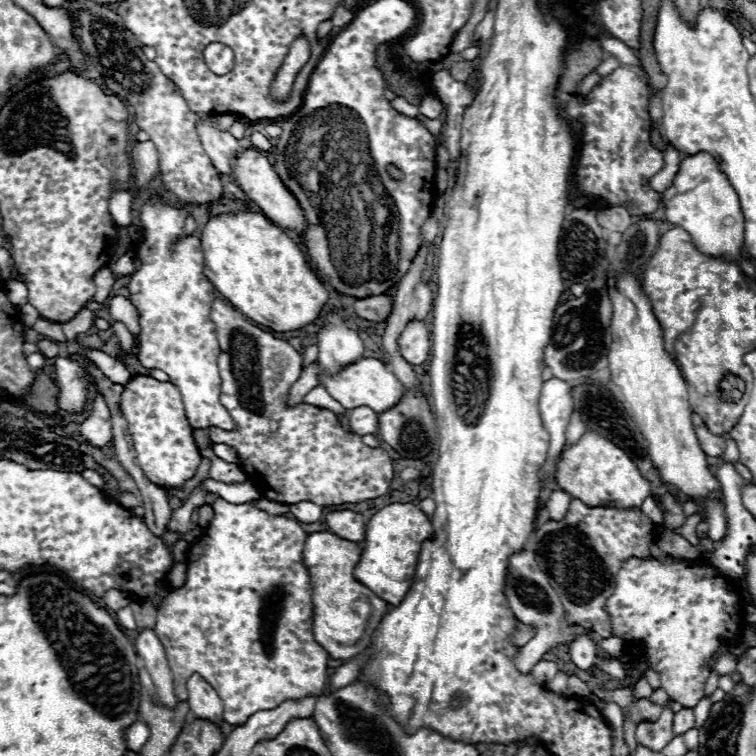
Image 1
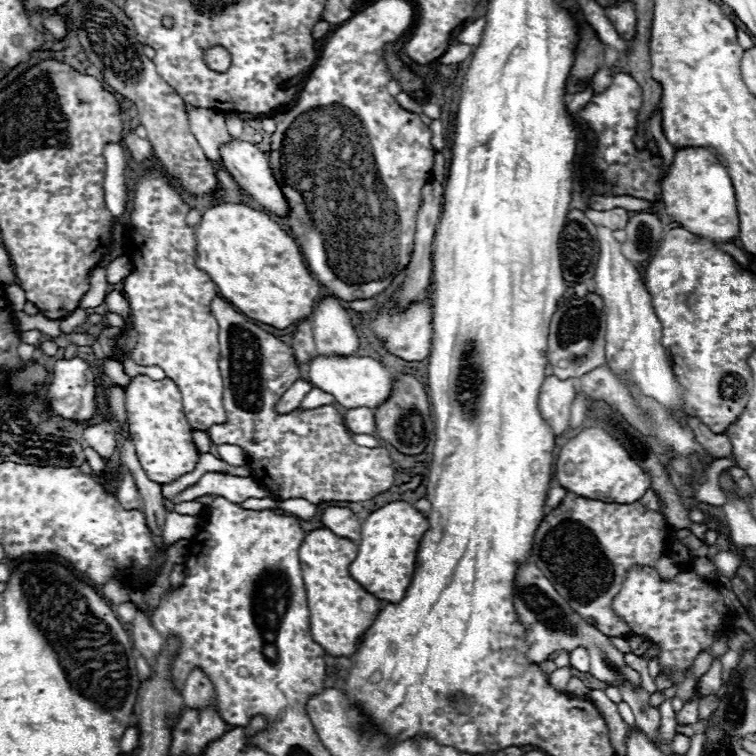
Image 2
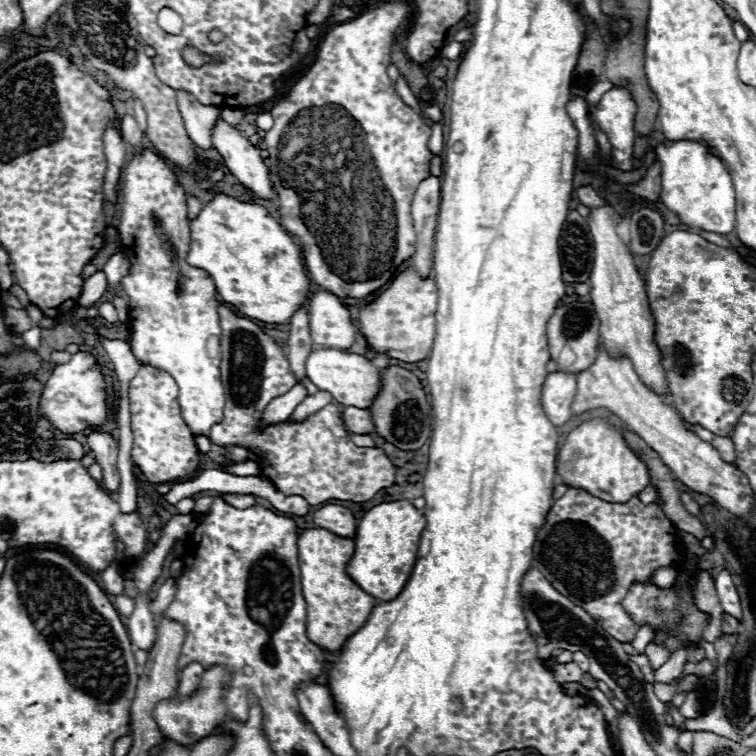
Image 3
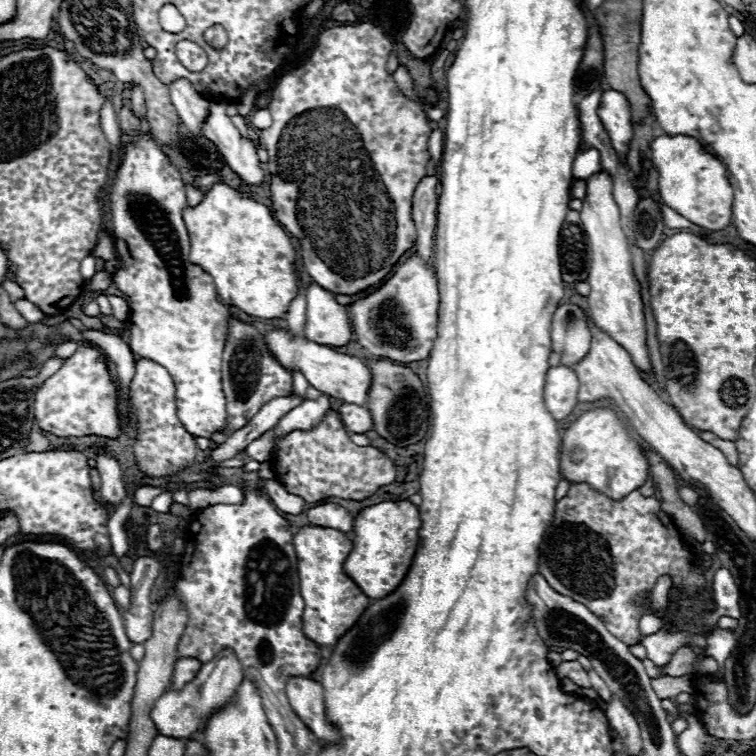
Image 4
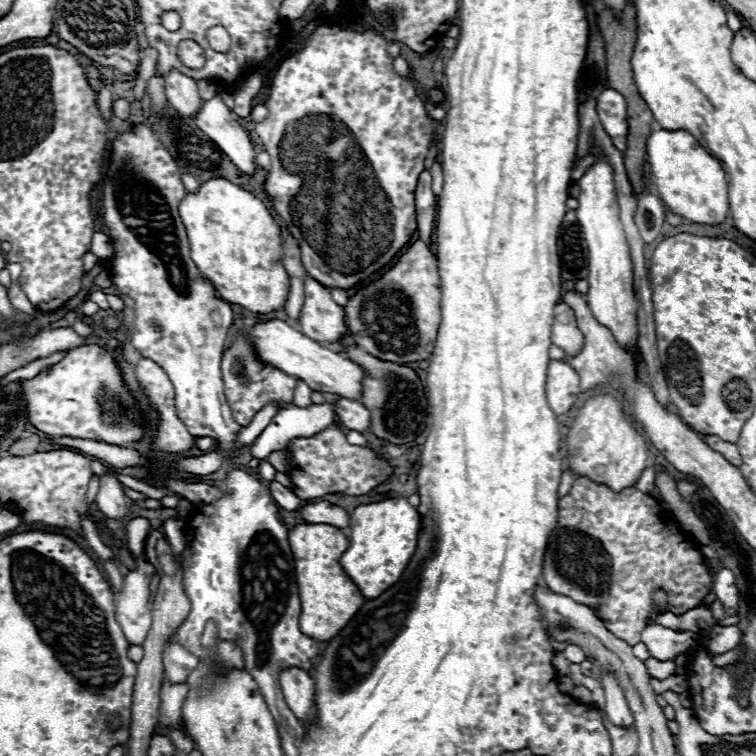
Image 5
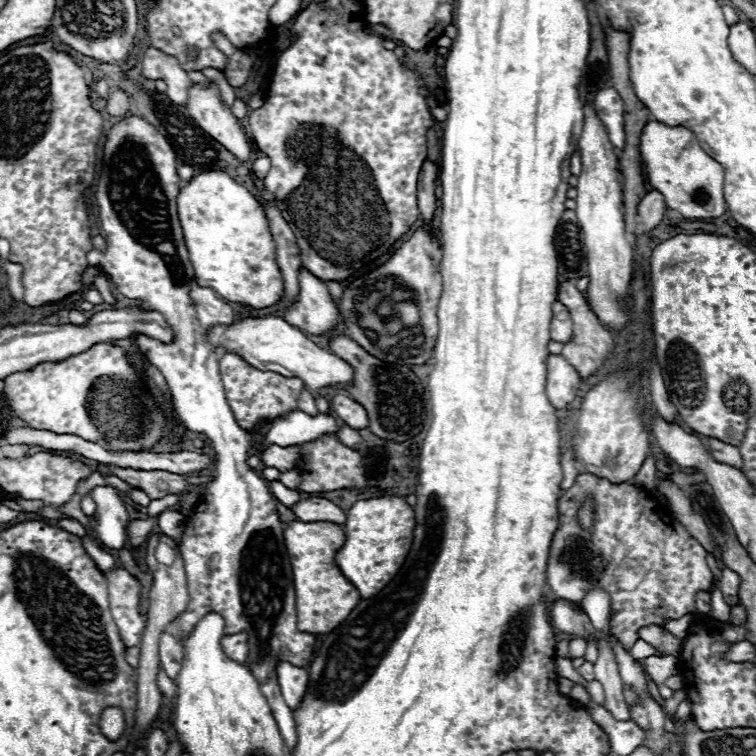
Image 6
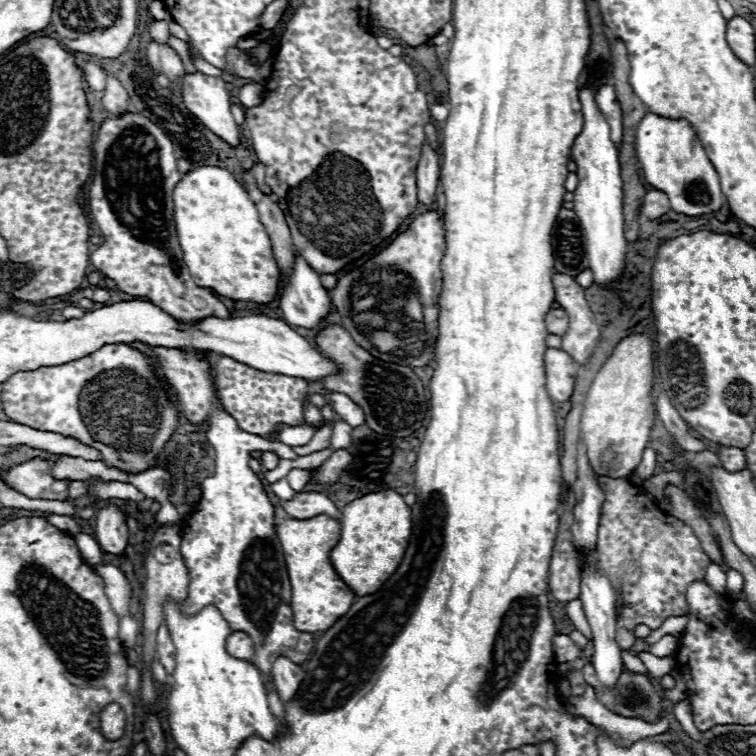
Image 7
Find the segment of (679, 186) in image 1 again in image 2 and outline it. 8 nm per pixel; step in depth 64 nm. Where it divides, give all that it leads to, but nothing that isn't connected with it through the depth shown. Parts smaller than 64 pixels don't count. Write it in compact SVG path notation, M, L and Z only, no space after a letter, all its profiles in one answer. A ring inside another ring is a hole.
M676 148L668 174L662 180L662 202L674 222L714 244L738 236L738 208L732 180L718 158L706 148Z

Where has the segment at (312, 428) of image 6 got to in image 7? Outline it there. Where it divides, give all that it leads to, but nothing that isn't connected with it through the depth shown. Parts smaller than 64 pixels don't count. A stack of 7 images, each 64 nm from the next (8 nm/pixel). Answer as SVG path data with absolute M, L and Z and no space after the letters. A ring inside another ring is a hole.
M304 422L302 426L284 426L280 432L274 434L274 438L294 448L294 446L304 446L304 444L308 444L308 442L312 440L314 432L316 432L316 428L312 428L312 426L308 426L308 424Z

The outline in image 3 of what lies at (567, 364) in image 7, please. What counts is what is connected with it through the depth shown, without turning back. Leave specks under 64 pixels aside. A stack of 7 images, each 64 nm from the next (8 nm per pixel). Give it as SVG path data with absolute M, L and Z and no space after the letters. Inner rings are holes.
M550 372L542 388L542 406L554 426L562 426L572 416L576 396L576 376L568 372Z

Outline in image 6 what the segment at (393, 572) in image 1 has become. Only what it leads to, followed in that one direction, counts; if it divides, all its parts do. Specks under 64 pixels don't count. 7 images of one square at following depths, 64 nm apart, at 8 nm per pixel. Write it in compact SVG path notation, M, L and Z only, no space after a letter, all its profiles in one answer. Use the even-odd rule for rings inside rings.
M392 494L358 500L350 506L344 522L346 540L344 546L336 552L336 564L346 580L354 584L362 598L378 594L398 574L398 568L402 568L410 552L414 524L416 520L412 506L406 504L404 498Z

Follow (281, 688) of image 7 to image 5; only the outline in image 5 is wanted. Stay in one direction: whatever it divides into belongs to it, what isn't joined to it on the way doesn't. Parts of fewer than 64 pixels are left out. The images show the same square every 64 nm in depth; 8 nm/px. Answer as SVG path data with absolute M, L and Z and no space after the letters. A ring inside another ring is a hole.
M286 668L280 672L280 688L282 688L282 694L284 694L284 700L288 704L288 708L296 714L296 718L300 720L306 720L314 714L310 714L312 710L312 698L314 698L314 680L310 678L310 674L306 670L300 670L300 668Z

